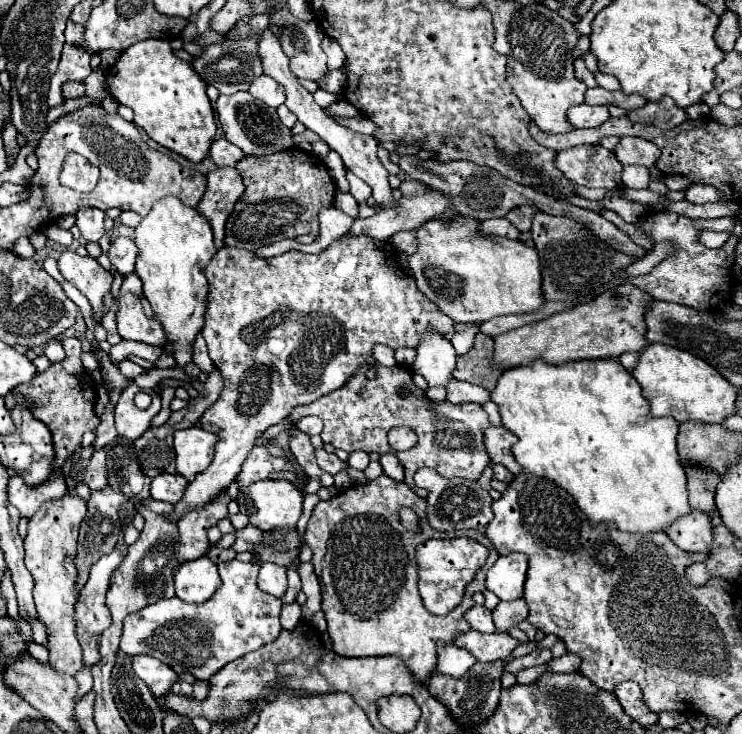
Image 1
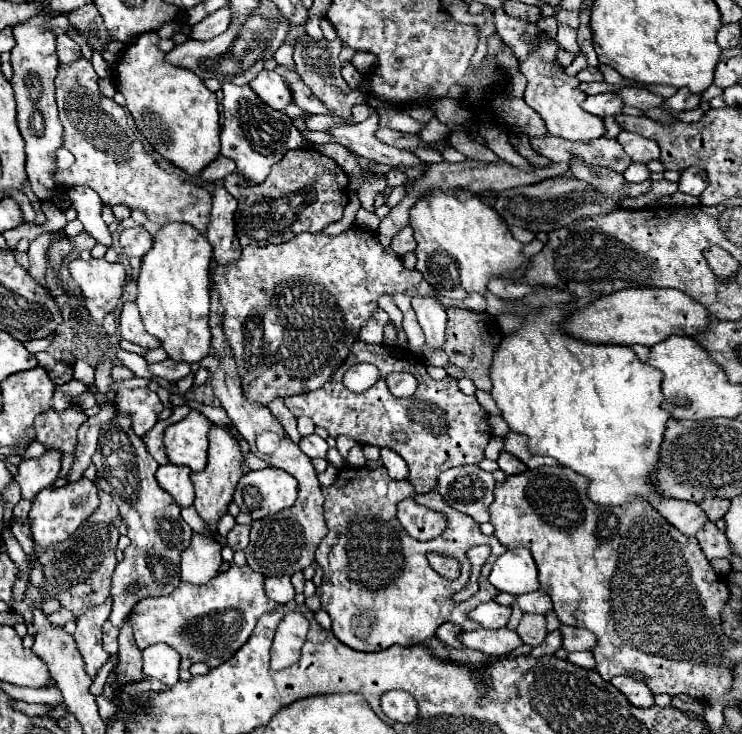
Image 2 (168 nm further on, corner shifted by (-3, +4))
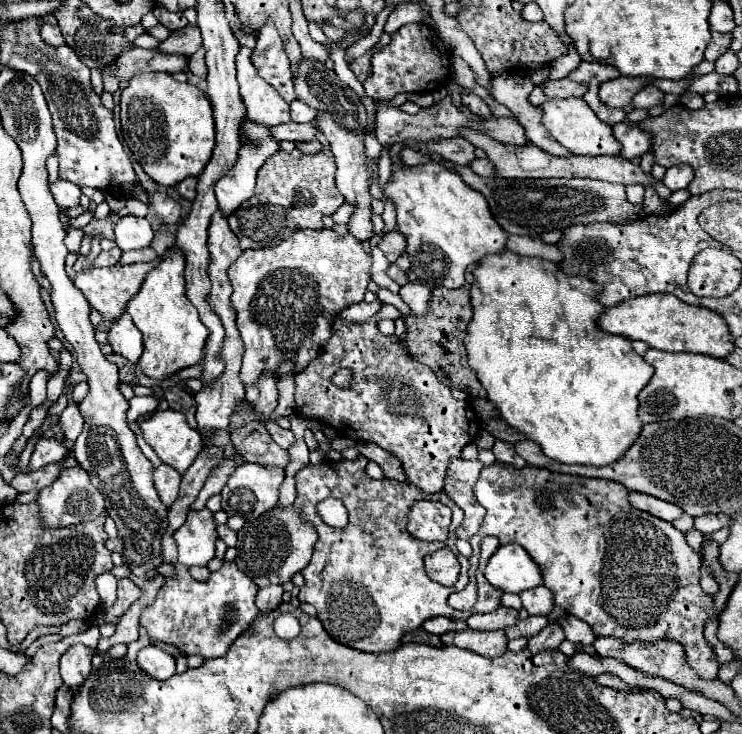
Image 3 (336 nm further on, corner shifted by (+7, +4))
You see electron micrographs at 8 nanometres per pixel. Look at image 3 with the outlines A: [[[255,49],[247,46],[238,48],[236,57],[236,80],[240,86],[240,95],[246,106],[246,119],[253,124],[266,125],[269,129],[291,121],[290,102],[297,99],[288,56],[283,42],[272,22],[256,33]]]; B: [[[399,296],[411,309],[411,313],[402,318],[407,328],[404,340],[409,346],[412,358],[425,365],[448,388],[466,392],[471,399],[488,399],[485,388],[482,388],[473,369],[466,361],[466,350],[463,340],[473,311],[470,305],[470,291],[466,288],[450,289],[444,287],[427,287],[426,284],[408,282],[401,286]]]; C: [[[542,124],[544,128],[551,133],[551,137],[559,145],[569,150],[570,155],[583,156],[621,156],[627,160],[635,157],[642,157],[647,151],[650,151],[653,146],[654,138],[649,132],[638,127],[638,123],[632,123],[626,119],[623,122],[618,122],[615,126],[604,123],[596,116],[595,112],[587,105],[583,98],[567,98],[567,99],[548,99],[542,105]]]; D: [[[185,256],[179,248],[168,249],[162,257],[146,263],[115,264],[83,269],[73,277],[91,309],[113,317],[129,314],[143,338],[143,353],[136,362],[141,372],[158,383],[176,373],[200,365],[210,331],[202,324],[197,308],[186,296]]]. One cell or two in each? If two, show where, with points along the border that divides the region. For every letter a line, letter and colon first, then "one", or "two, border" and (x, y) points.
A: two, border (252, 50), (249, 56), (255, 71), (288, 103)
B: two, border (432, 289), (425, 313), (411, 313)
C: two, border (612, 127), (614, 138), (621, 146), (620, 154)
D: two, border (162, 257), (161, 261), (145, 276), (137, 293), (126, 304), (126, 312)

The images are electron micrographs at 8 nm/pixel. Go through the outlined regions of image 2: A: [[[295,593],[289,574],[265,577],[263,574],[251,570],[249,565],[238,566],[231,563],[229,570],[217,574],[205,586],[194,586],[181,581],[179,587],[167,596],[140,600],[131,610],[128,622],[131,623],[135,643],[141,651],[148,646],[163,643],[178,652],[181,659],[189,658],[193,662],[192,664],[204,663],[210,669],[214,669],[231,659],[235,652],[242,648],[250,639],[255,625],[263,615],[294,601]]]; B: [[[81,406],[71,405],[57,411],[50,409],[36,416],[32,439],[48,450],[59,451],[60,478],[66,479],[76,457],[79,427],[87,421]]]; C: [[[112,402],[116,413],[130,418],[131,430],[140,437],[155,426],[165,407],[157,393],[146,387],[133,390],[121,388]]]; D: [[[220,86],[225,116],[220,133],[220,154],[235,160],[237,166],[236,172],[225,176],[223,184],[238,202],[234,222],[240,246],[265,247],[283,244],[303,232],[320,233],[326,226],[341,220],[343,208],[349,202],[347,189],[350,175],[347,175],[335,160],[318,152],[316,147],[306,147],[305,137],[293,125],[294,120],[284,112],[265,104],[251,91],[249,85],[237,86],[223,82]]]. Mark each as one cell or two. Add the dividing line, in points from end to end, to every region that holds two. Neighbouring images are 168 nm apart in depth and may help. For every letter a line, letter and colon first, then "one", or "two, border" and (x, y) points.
A: two, border (265, 577), (263, 579), (264, 591), (274, 601), (282, 604)
B: one
C: one
D: two, border (305, 147), (288, 150), (269, 169), (266, 178), (259, 183), (245, 181), (236, 171)

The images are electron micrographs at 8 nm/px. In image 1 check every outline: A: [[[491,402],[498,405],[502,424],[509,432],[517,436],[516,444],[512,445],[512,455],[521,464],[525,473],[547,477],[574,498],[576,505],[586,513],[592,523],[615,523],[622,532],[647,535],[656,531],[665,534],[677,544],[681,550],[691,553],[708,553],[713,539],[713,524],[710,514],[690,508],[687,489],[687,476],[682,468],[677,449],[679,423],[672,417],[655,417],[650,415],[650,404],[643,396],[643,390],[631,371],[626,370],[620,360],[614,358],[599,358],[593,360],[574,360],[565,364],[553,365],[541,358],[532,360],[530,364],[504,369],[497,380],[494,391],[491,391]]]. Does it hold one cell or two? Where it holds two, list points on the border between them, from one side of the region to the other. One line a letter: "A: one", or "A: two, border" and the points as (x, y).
A: two, border (692, 510), (677, 516), (665, 528), (665, 531)

